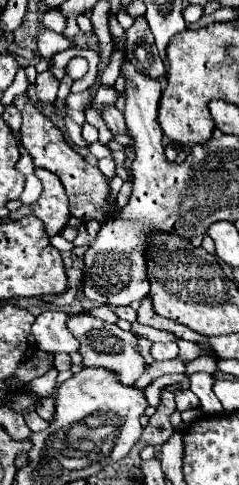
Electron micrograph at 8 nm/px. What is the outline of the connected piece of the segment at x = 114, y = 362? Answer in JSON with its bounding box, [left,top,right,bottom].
[68,313,146,387]

